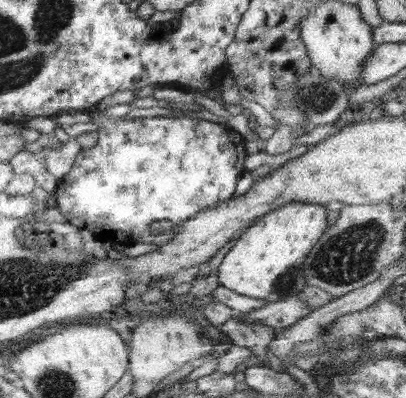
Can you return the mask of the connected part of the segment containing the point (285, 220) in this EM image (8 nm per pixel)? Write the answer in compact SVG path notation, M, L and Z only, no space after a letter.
M292 202L258 218L223 257L217 271L220 285L268 302L285 300L304 291L303 263L326 233L330 210L326 204Z

